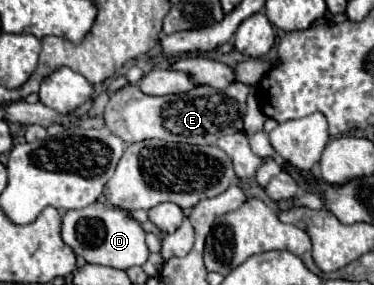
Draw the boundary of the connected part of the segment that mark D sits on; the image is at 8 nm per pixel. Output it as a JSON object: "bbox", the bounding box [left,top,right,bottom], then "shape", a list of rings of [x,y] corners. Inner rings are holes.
{"bbox":[63,203,149,269],"shape":[[[93,203],[85,209],[77,211],[67,211],[63,217],[63,241],[77,253],[83,255],[87,263],[97,263],[97,265],[107,265],[115,269],[127,269],[131,265],[143,265],[149,257],[149,249],[145,245],[145,231],[137,221],[133,221],[123,209],[115,209],[113,205],[103,205],[103,203]]]}

